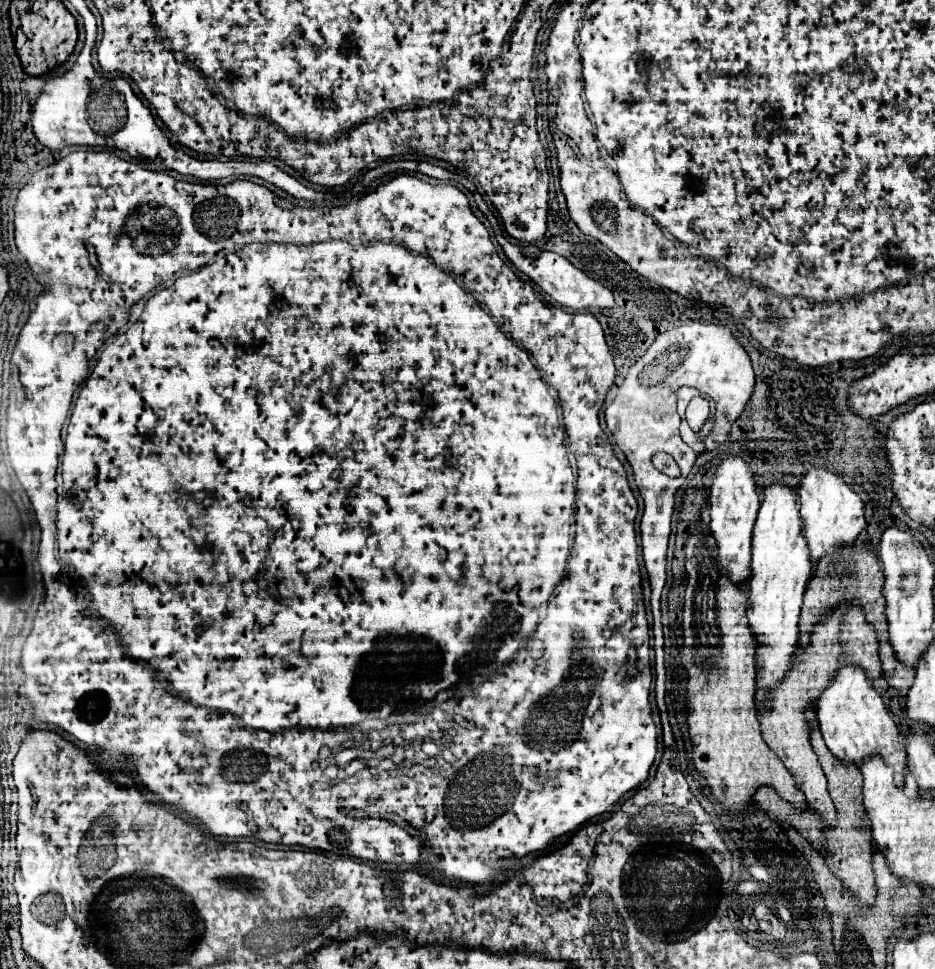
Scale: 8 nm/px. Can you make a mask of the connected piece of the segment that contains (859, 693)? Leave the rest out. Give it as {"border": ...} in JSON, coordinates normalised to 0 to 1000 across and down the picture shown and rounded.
{"border":[[[899,686],[887,707],[878,715],[874,723],[874,742],[878,759],[887,771],[887,775],[908,787],[919,787],[925,779],[940,777],[949,789],[957,796],[957,808],[966,810],[966,794],[968,789],[968,773],[961,763],[961,752],[953,738],[949,736],[942,717],[932,707],[925,690],[919,686]]]}

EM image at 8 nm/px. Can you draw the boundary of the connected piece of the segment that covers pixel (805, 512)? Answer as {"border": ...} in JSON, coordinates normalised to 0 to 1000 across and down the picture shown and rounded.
{"border":[[[872,482],[857,492],[855,521],[857,521],[857,534],[861,538],[859,546],[863,550],[863,560],[872,591],[872,581],[880,571],[891,571],[891,567],[902,560],[914,560],[917,552],[925,544],[925,519],[921,511],[902,496],[899,490],[889,488],[882,482]]]}

